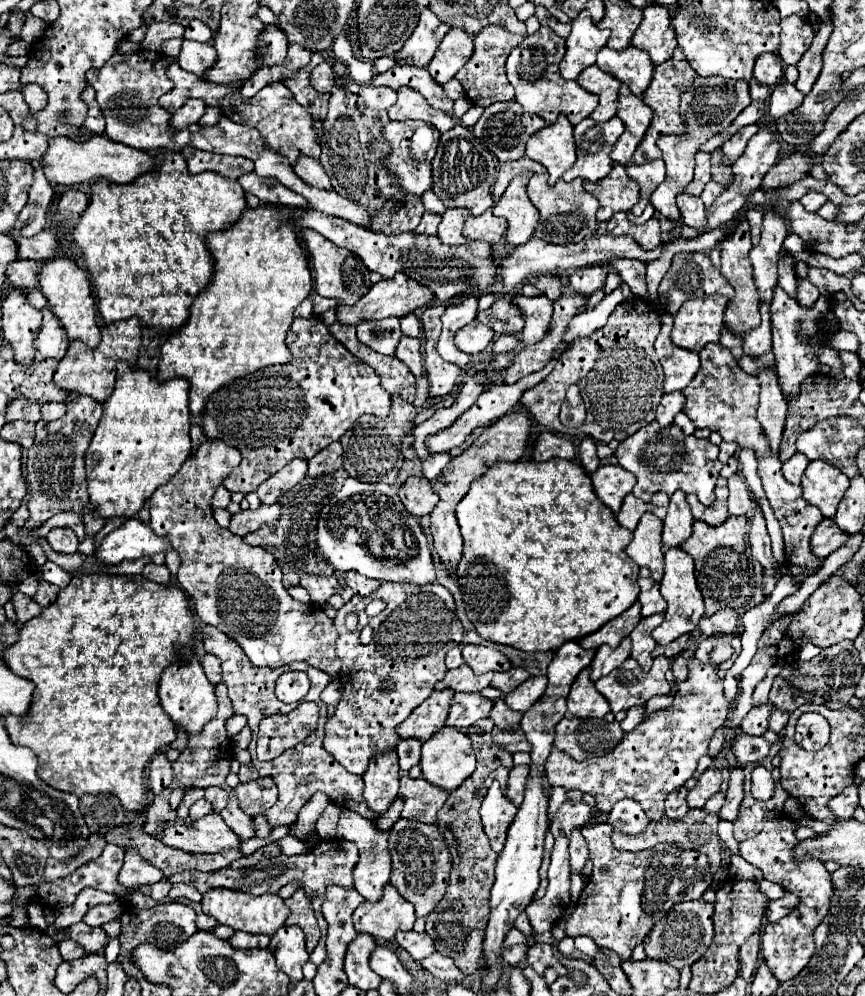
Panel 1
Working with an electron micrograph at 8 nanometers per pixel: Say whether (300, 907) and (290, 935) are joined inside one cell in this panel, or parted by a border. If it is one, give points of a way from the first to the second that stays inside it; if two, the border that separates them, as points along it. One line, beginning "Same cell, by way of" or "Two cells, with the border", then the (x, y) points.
Two cells, with the border (285, 925), (296, 925), (304, 931), (304, 934), (306, 935), (306, 948), (310, 953)

